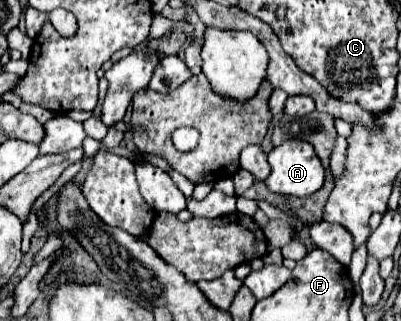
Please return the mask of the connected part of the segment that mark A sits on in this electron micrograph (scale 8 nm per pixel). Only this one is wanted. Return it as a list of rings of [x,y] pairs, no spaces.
[[[285,140],[269,152],[271,174],[267,188],[277,194],[311,196],[323,186],[323,166],[313,146],[305,140]]]

